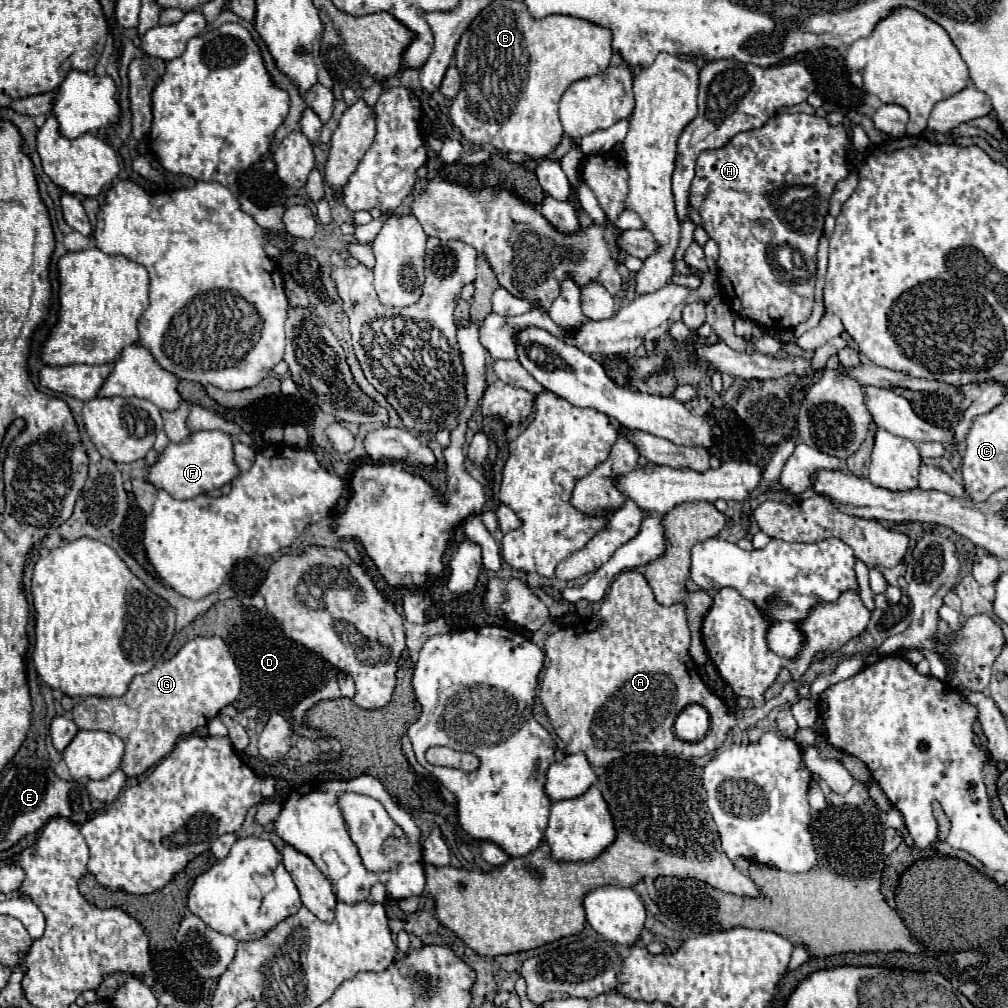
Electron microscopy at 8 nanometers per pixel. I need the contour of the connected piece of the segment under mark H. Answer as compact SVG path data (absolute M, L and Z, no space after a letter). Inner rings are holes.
M781 114L769 118L763 128L737 134L725 148L703 152L697 158L689 202L701 214L709 238L719 246L719 292L737 316L751 318L769 330L793 330L797 324L809 320L815 302L817 242L823 234L823 220L829 210L827 204L833 188L849 174L845 164L848 145L847 132L841 124L829 126L825 118L807 114ZM771 198L777 198L783 204L775 208ZM757 220L773 224L773 236L769 242L761 242L753 236L751 224Z

